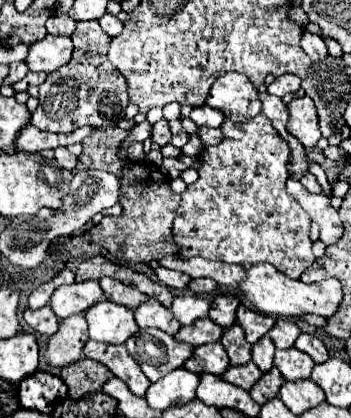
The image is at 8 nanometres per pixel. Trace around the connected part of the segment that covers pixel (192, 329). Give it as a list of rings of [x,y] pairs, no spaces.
[[[202,317],[200,321],[192,323],[192,325],[186,325],[186,327],[180,327],[180,331],[174,335],[178,341],[186,341],[190,343],[192,347],[198,347],[198,345],[206,345],[206,343],[214,343],[222,337],[222,331],[220,325],[216,325],[212,319],[208,317]]]

